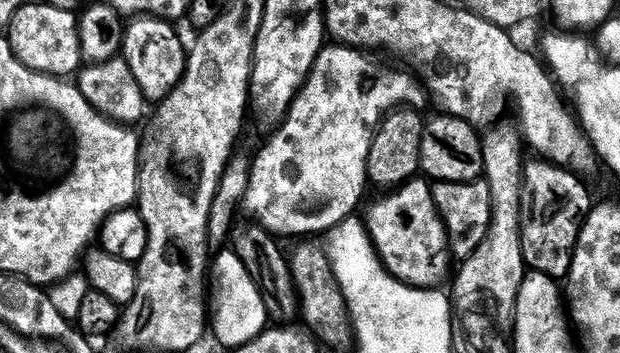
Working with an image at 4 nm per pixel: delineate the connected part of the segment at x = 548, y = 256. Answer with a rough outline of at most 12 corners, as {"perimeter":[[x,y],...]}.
{"perimeter":[[523,165],[523,262],[560,282],[593,207],[576,173]]}

